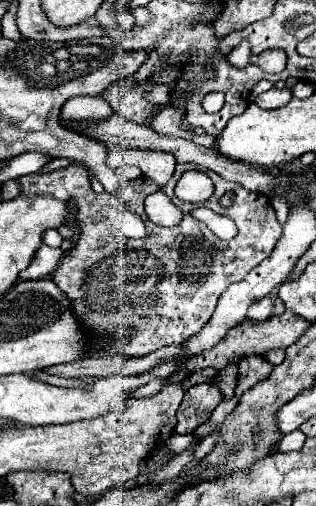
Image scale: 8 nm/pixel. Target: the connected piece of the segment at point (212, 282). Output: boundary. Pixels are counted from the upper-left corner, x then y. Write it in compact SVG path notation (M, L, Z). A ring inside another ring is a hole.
M181 163L175 167L175 175L173 179L165 185L165 187L157 187L153 181L138 178L135 180L123 182L121 184L121 193L136 196L114 196L107 193L103 186L95 178L95 189L87 181L81 181L81 165L69 165L65 169L57 169L45 175L25 175L19 177L19 185L21 185L21 195L37 195L37 193L49 193L55 195L59 199L65 201L73 201L77 205L77 213L75 213L75 227L79 227L79 235L77 241L73 241L73 249L59 261L55 273L53 273L53 281L55 285L65 293L65 297L71 301L71 309L75 313L75 319L81 323L83 333L89 337L89 343L93 347L93 351L97 355L125 355L125 357L143 357L151 351L157 351L165 345L171 343L183 343L187 341L187 337L193 337L195 333L199 333L199 329L203 329L203 325L211 319L211 313L215 311L217 299L221 297L221 293L235 281L243 281L247 277L247 273L259 265L275 247L275 243L281 237L281 225L277 225L275 219L275 209L271 207L271 201L267 197L259 197L253 193L247 193L239 183L231 183L221 179L219 175L215 175L213 171L207 169L199 169L193 163ZM187 169L199 169L203 171L213 183L215 183L215 193L203 203L205 207L213 209L219 215L231 217L239 229L239 235L233 237L231 241L219 241L213 233L207 233L203 223L197 221L195 217L191 217L191 209L195 209L193 203L183 203L175 197L173 189L175 189L175 179L181 177L181 173L185 173ZM151 191L163 191L169 199L173 199L173 203L177 207L183 209L183 213L187 213L183 217L183 221L177 227L159 227L155 225L147 213L145 213L144 201L145 197ZM227 191L235 191L235 203L233 207L223 209L219 205L219 197ZM119 198L123 198L126 202L126 211L141 215L141 219L147 225L149 237L147 239L129 239L121 233L121 202ZM119 329L129 329L131 337L129 341L117 341L115 335L119 333Z

